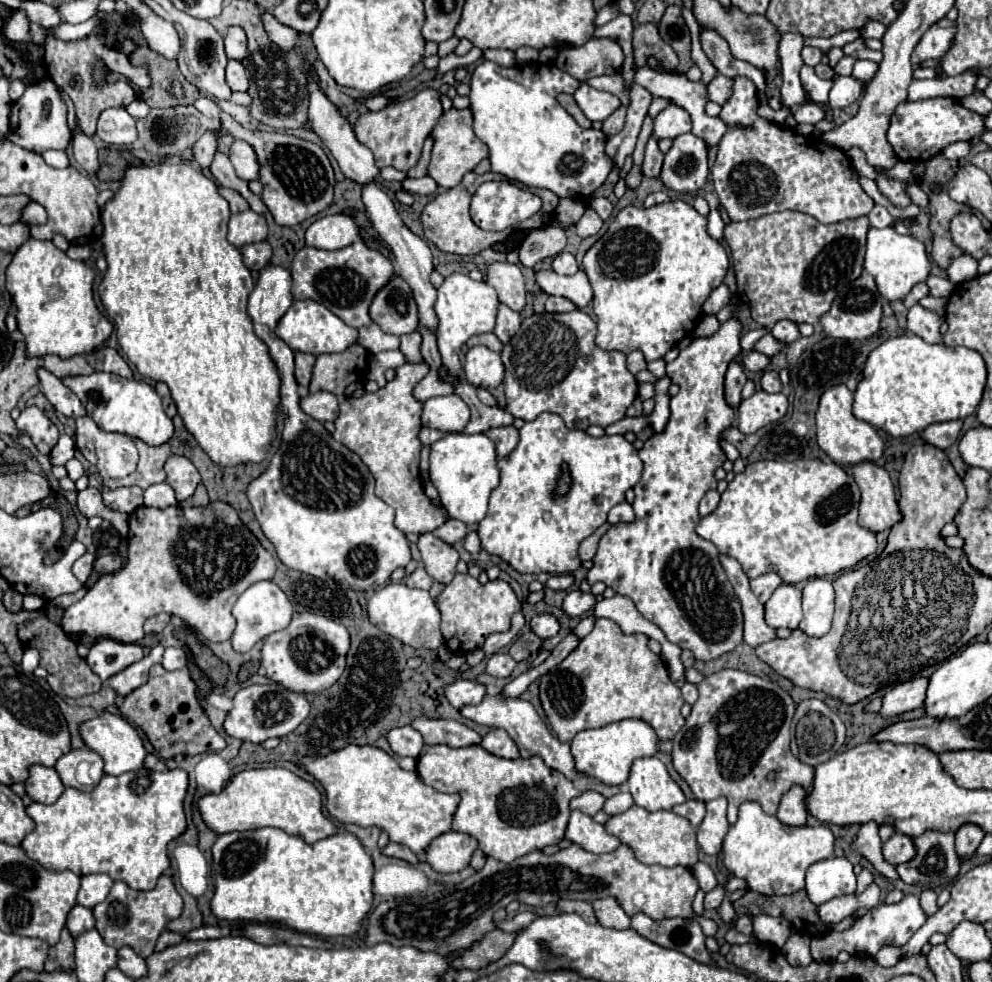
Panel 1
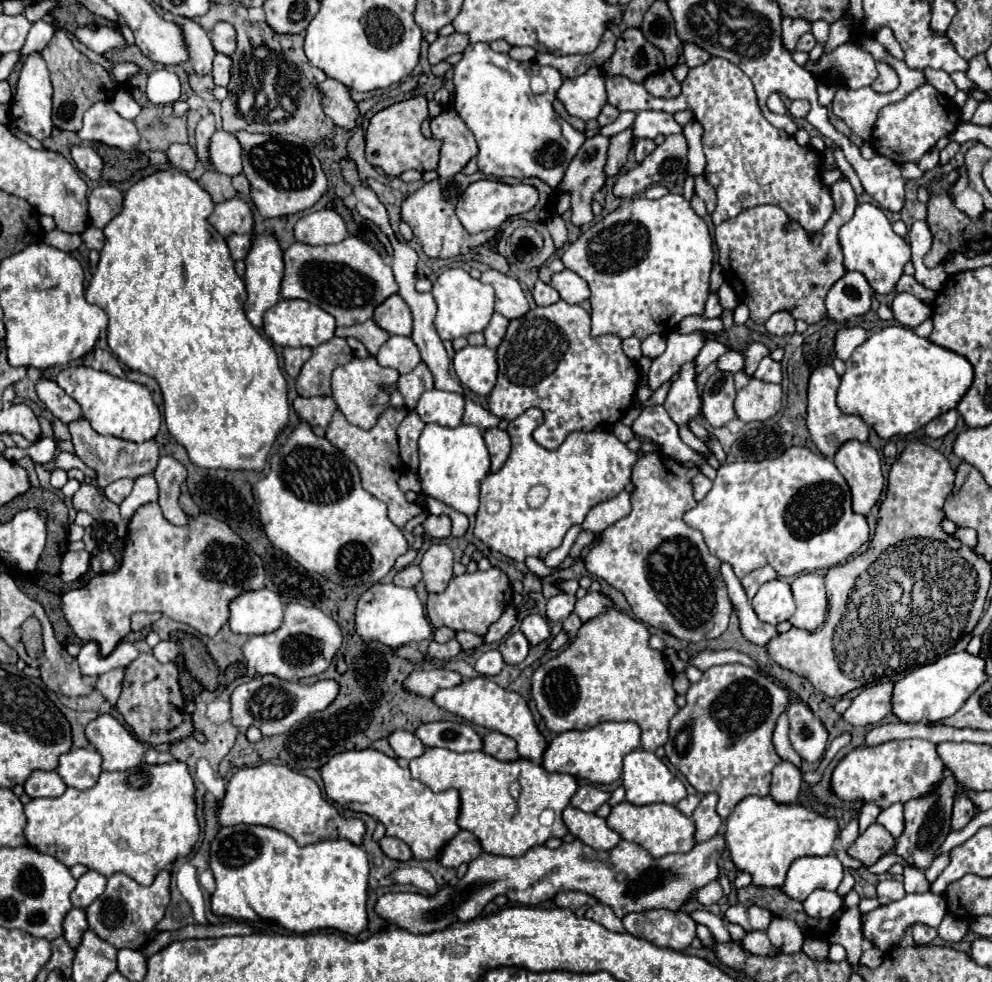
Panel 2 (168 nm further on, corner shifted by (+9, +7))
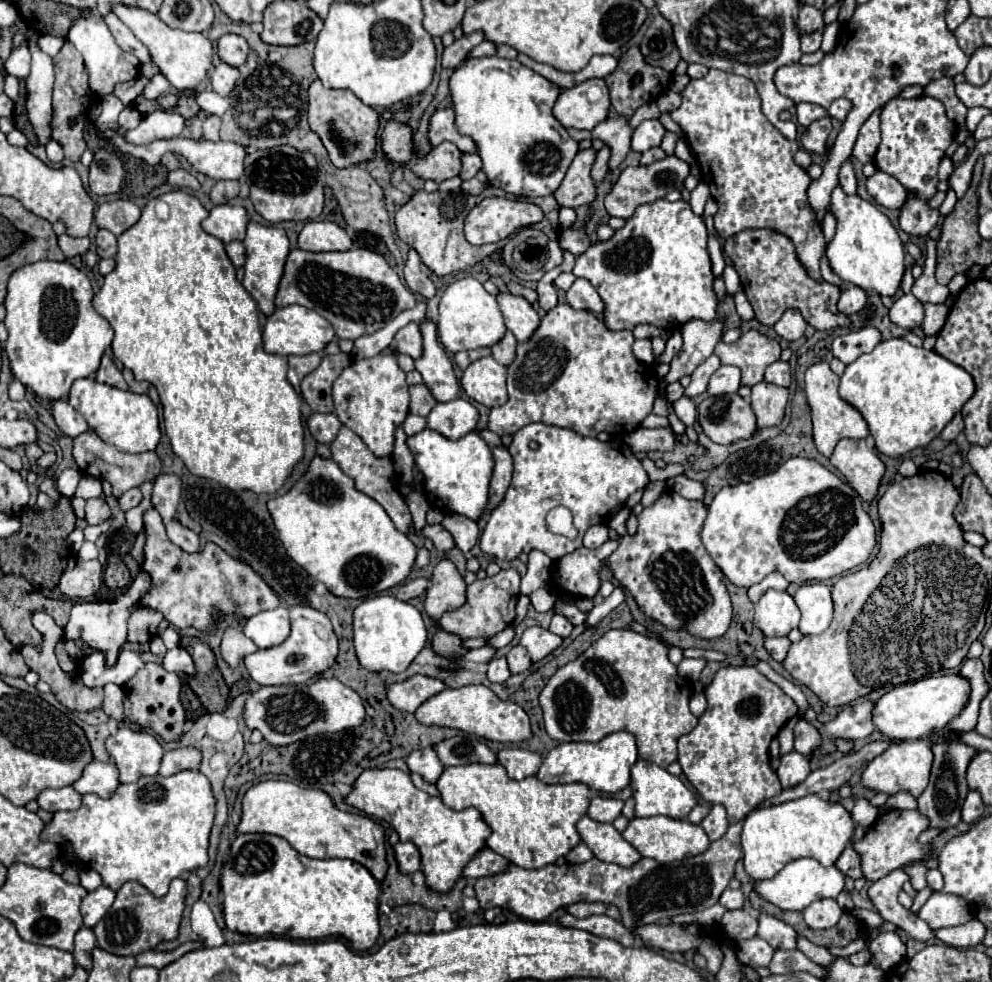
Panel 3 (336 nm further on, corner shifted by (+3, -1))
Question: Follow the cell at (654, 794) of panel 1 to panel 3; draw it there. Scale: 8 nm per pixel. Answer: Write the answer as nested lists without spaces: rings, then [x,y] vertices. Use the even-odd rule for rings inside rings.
[[[638,759],[632,765],[632,781],[630,781],[634,799],[636,799],[636,817],[650,817],[650,815],[666,815],[674,819],[684,819],[692,807],[698,803],[692,791],[680,781],[680,777],[670,775],[666,769],[654,765],[652,761]]]

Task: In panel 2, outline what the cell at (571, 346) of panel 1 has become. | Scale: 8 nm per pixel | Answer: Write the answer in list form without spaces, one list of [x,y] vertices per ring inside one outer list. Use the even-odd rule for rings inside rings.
[[[558,301],[548,307],[530,309],[524,317],[510,321],[502,345],[498,347],[498,383],[488,399],[488,409],[498,419],[512,421],[530,407],[538,407],[544,413],[544,423],[532,436],[546,449],[558,449],[568,433],[592,431],[598,425],[612,425],[624,417],[634,401],[638,389],[638,365],[630,361],[622,351],[622,339],[618,335],[590,335],[590,315],[580,305]]]

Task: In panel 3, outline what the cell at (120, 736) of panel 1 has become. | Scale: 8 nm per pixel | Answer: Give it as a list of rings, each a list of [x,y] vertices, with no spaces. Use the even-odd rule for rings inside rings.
[[[120,727],[106,739],[106,751],[120,771],[122,783],[134,783],[140,777],[156,775],[164,755],[162,745],[148,733],[136,733]]]

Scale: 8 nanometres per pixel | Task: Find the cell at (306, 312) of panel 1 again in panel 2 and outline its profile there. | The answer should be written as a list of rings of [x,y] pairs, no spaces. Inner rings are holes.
[[[280,299],[272,309],[264,313],[264,333],[280,347],[316,347],[334,337],[334,317],[320,307],[302,299]]]

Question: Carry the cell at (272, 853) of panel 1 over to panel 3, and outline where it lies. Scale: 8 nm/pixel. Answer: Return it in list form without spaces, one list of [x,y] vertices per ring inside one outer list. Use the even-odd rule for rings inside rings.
[[[246,833],[246,835],[238,835],[230,847],[230,855],[228,855],[228,861],[224,863],[222,867],[222,893],[224,893],[224,903],[222,903],[222,913],[224,913],[224,921],[226,921],[226,927],[230,931],[236,931],[236,933],[244,933],[244,935],[280,935],[280,937],[286,937],[286,939],[324,939],[324,937],[330,937],[330,935],[342,935],[344,939],[350,941],[352,949],[356,951],[366,951],[370,949],[376,939],[378,939],[378,895],[380,895],[380,885],[378,881],[372,877],[372,873],[352,861],[352,859],[310,859],[310,857],[304,857],[300,855],[298,851],[294,851],[286,839],[278,837],[278,835],[262,835],[262,833]]]

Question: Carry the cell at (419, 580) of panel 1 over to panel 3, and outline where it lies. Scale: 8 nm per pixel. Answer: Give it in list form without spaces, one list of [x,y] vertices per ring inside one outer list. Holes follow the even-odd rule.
[[[418,577],[418,579],[412,579],[412,581],[404,583],[404,585],[400,585],[400,589],[396,591],[396,597],[400,601],[410,601],[410,599],[418,597],[420,593],[424,593],[426,587],[428,587],[428,581],[424,577]]]

